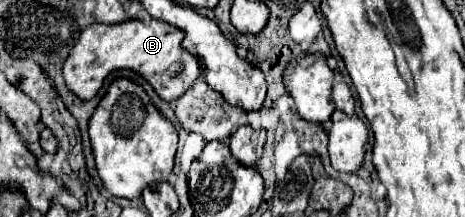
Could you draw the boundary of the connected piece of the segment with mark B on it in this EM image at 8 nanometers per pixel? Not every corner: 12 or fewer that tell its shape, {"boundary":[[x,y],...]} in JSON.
{"boundary":[[165,21],[93,23],[63,63],[91,99],[111,71],[135,69],[161,99],[201,77],[185,33]]}

